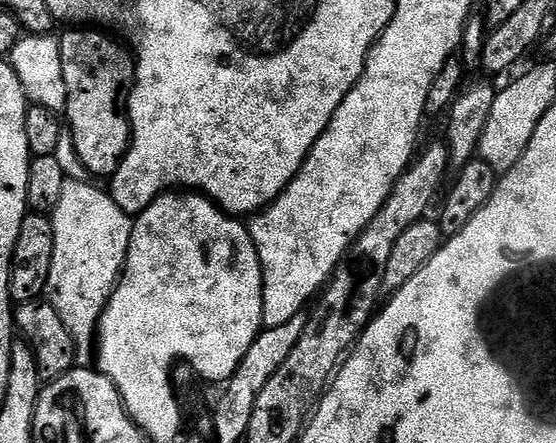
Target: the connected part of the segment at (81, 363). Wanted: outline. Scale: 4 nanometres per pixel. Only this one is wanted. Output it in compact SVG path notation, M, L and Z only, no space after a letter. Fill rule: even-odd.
M69 180L65 184L65 188L61 192L61 200L57 204L57 208L50 215L53 224L53 265L49 267L49 280L47 281L46 301L53 304L53 308L57 308L57 316L61 316L61 320L65 323L65 328L69 328L69 336L73 336L75 341L75 366L79 368L87 368L96 361L97 354L97 331L99 329L99 318L103 315L103 310L107 306L107 301L111 299L111 293L115 290L115 285L119 283L119 275L123 272L123 265L127 263L127 253L129 252L129 240L133 236L133 228L135 227L132 215L123 211L123 209L111 199L110 193L106 189L98 190L95 186L90 186L87 182L75 182Z

